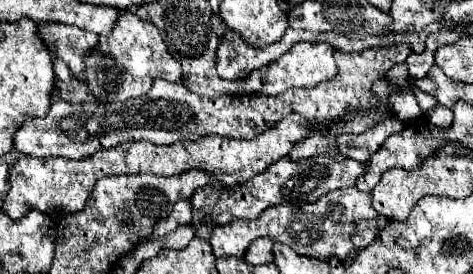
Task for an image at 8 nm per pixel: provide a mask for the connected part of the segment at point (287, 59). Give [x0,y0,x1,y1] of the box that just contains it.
[261,43,337,95]

